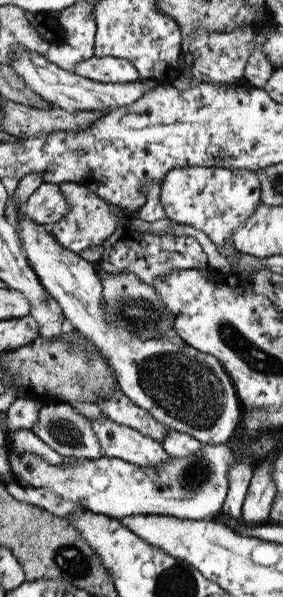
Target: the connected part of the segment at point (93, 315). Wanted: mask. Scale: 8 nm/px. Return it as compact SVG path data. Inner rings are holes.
M24 211L18 212L16 226L21 247L26 253L26 259L36 272L42 288L46 290L62 308L64 317L69 325L78 330L89 342L92 342L98 351L106 358L116 373L121 391L132 403L145 409L156 421L175 431L188 433L199 442L208 445L218 445L233 439L234 431L238 429L241 420L242 402L236 393L235 385L226 373L223 365L209 353L202 353L188 345L174 331L160 339L146 341L138 337L131 329L124 325L118 328L107 323L104 311L102 282L94 270L94 266L72 250L61 247L59 241L38 222L26 217Z

